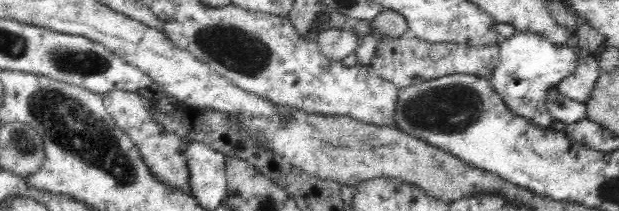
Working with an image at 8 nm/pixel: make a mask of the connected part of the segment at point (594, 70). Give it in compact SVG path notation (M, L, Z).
M582 50L579 53L577 68L568 77L558 82L555 87L560 94L571 101L587 104L600 74L601 69L593 53Z

